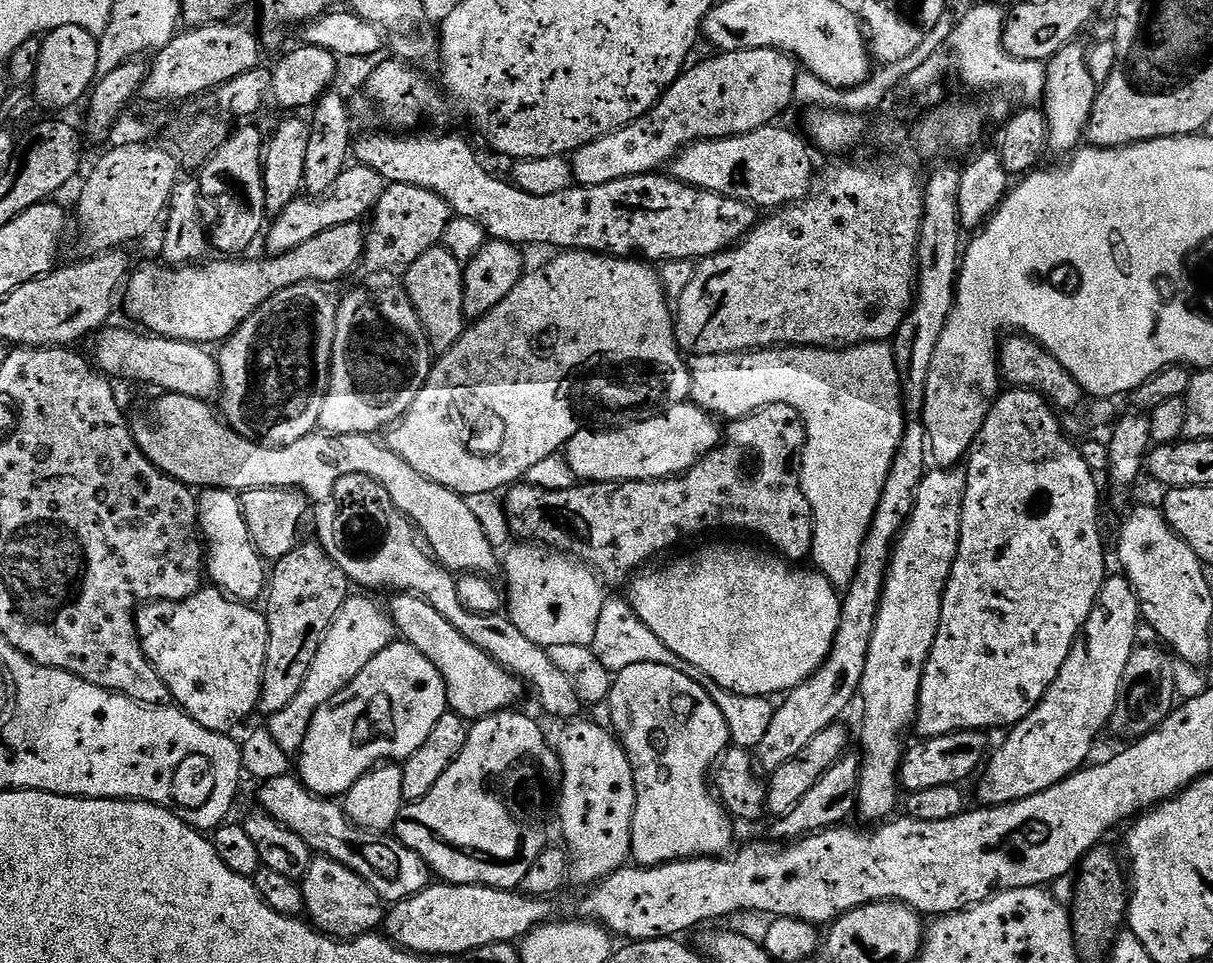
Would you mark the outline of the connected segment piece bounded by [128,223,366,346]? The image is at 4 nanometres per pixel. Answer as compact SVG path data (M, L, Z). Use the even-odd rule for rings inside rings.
M359 223L334 226L294 250L268 258L272 260L216 258L220 260L213 264L184 266L179 270L163 263L144 264L133 274L128 288L128 312L141 329L153 336L205 346L212 346L215 340L223 342L274 293L309 282L328 286L331 280L340 279L355 264L359 265L366 241L365 229L360 227Z

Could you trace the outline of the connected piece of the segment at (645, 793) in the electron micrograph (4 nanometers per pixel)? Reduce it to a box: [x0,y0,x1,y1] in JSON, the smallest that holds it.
[606,664,734,868]

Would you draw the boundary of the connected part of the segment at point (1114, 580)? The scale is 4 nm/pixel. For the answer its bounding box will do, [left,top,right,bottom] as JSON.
[980,575,1142,806]

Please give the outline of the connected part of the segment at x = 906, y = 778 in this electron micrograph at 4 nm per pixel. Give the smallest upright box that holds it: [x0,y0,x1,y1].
[900,728,989,793]

